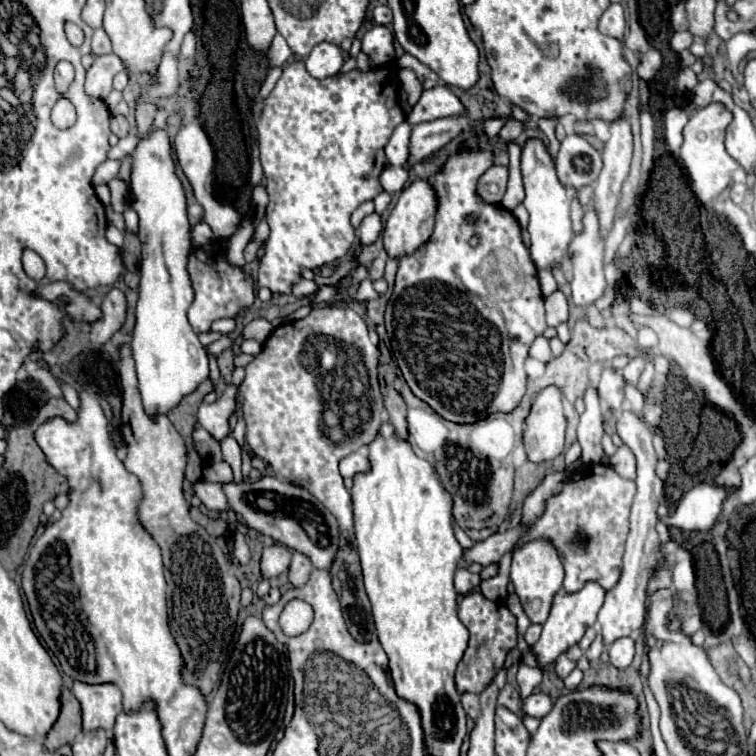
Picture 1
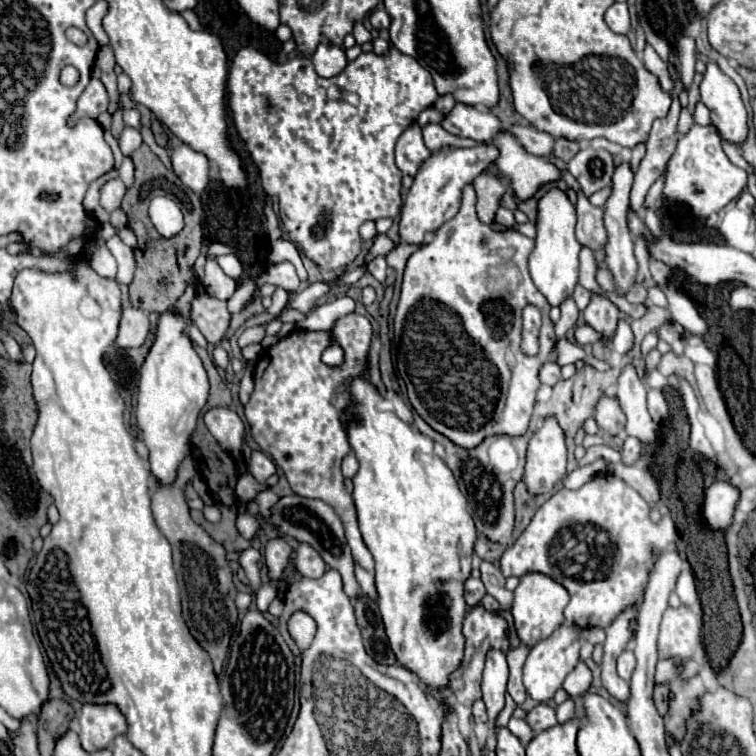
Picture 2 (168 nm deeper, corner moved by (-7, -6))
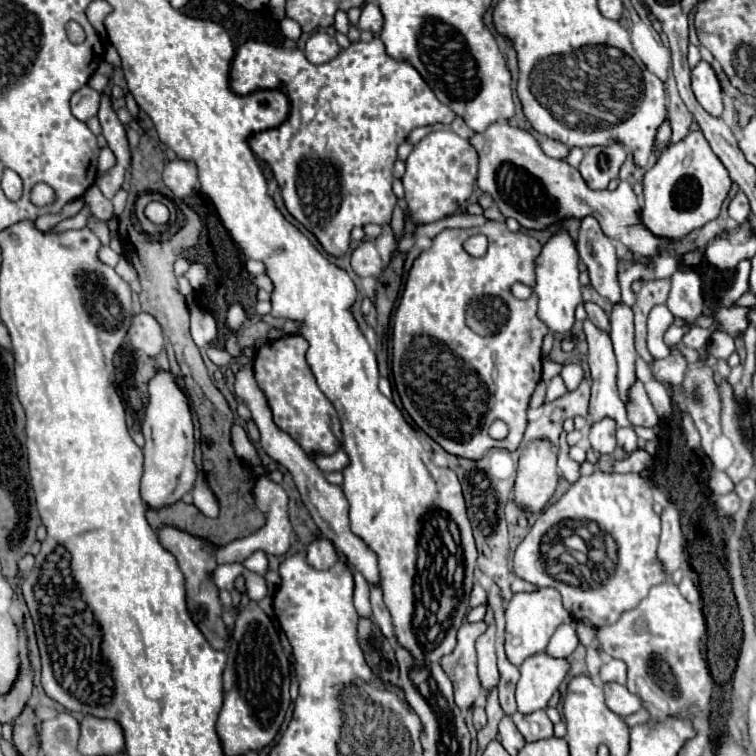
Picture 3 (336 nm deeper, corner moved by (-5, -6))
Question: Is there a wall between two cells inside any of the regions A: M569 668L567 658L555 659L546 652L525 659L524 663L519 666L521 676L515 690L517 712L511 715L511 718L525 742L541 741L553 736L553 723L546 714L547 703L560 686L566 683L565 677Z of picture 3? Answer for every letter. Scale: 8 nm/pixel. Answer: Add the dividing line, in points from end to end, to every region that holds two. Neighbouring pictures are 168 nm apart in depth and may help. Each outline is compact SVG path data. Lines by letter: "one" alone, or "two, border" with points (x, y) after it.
A: two, border (545, 709), (534, 710), (530, 714), (517, 712)

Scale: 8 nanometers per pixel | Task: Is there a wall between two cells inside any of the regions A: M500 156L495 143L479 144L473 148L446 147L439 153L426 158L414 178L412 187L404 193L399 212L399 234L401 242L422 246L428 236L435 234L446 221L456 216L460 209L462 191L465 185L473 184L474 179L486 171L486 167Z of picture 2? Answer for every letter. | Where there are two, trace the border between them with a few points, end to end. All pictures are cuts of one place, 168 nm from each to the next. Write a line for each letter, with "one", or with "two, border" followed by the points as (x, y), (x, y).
A: one

